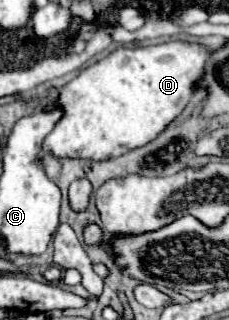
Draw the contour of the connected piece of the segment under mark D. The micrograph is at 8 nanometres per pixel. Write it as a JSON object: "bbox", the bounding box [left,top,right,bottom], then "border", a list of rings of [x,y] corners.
{"bbox":[43,42,209,162],"border":[[[163,42],[153,46],[117,48],[107,58],[91,64],[89,68],[81,70],[73,80],[69,80],[59,90],[59,98],[55,104],[43,106],[43,110],[51,110],[55,106],[63,110],[63,116],[43,142],[43,154],[55,158],[85,158],[93,162],[105,162],[149,144],[187,106],[209,54],[209,50],[201,50],[197,44],[191,42]]]}

